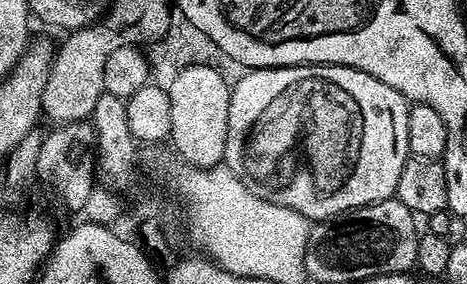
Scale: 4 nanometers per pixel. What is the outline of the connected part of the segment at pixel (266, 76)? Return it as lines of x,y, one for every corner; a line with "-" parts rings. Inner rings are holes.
279,65
276,69
250,69
237,82
233,82
228,103
228,143
224,147
225,165
232,175
252,191
260,199
268,203
276,203
280,207
289,207
292,211
300,211
311,222
325,221
337,213
347,213
350,209
359,209
365,205
374,205
378,201
389,201
398,192
400,171
404,171
406,158
411,156
408,147
408,115
410,105
388,83
380,83
372,75
347,65

